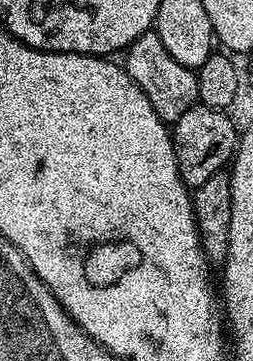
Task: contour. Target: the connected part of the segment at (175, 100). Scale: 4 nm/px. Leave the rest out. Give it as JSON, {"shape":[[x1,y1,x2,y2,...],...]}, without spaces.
{"shape":[[155,33,137,36,137,40,133,40,127,47,125,57,127,75,134,80,137,88,141,88,141,92,145,92,145,96,149,96,149,104,153,104,153,112,157,112,161,121,174,124,178,118,185,116,185,112,189,112,191,106,199,102,195,71,185,64,177,64,177,60,169,56,165,44,161,44]]}

